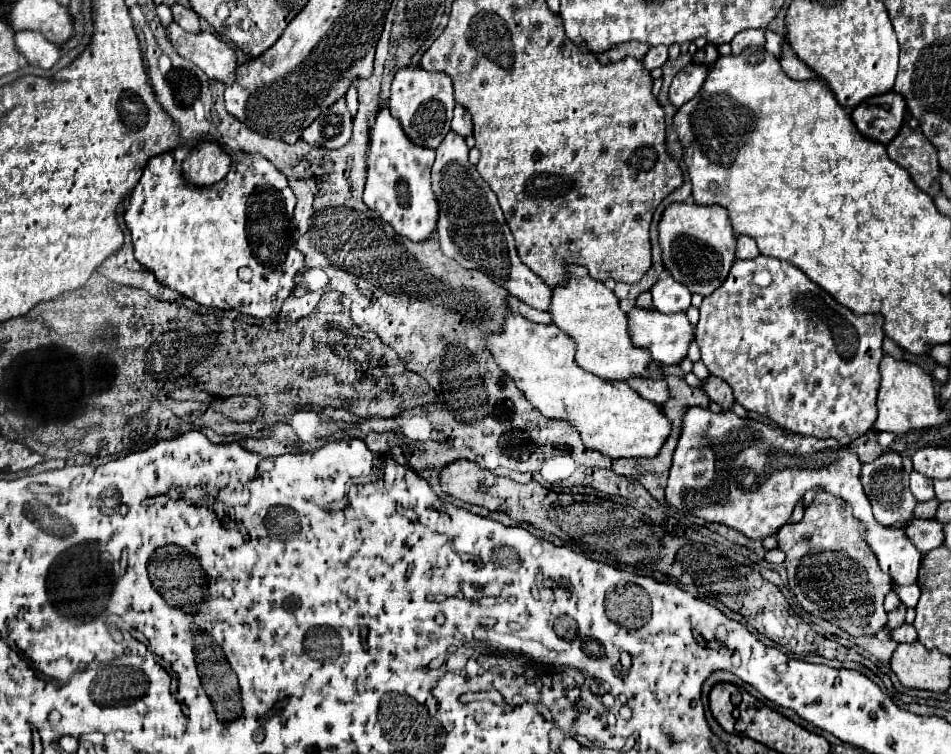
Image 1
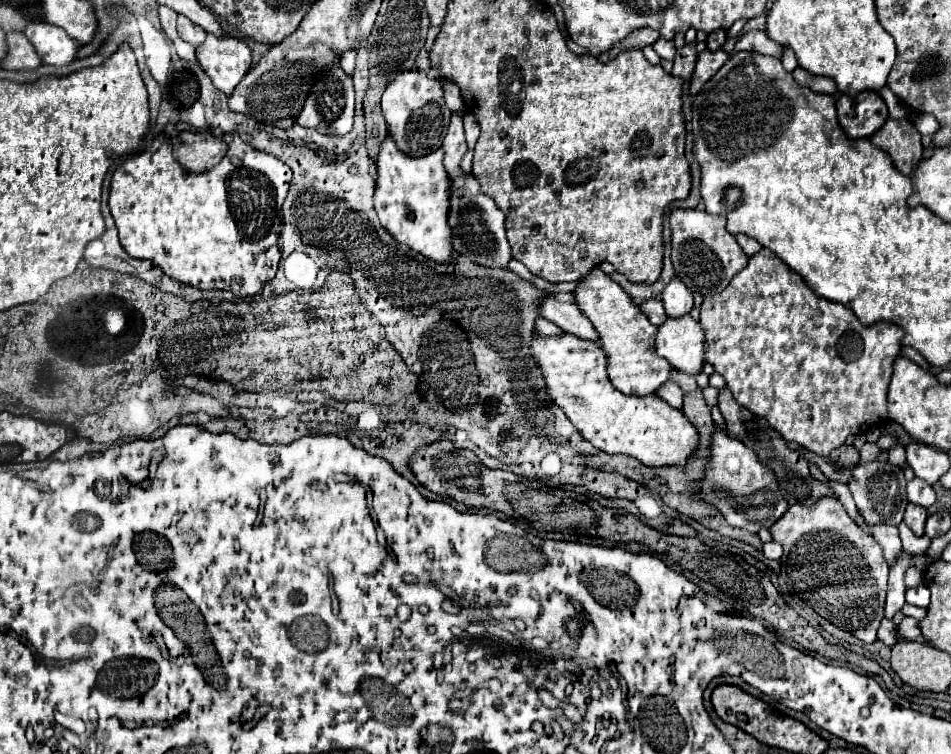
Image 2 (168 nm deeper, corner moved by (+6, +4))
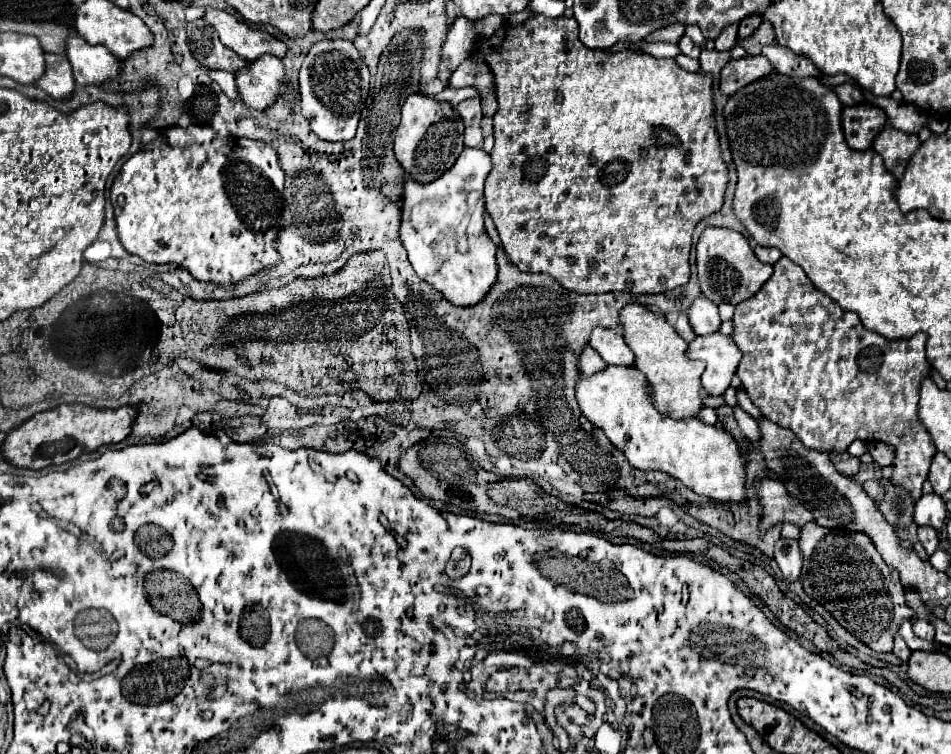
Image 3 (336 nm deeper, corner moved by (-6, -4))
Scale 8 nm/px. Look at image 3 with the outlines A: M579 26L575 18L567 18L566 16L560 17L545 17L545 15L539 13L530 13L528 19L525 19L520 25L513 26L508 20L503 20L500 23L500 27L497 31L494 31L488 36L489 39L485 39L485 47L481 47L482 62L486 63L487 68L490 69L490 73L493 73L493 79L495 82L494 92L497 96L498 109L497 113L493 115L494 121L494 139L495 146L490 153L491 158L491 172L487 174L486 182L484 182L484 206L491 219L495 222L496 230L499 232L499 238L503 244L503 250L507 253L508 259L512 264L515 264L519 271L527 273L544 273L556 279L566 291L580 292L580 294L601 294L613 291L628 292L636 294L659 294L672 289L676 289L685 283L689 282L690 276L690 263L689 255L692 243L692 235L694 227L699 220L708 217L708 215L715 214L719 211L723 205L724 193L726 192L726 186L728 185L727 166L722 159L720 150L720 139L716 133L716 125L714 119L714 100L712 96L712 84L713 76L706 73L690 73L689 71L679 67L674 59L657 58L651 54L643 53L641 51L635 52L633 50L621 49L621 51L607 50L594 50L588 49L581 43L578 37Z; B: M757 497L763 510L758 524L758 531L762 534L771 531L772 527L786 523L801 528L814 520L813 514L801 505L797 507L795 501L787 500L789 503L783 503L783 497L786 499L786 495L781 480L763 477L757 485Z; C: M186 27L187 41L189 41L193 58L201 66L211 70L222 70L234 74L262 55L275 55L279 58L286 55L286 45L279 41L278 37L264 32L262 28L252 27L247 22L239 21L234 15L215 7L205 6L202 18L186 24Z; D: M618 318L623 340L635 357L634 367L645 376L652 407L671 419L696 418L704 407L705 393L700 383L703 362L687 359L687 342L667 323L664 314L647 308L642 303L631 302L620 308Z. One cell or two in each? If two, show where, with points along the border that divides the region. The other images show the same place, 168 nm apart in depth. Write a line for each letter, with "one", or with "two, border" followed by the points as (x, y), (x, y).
A: one
B: one
C: two, border (202, 17), (214, 28), (218, 38), (228, 48), (231, 48), (242, 58), (249, 61)
D: one

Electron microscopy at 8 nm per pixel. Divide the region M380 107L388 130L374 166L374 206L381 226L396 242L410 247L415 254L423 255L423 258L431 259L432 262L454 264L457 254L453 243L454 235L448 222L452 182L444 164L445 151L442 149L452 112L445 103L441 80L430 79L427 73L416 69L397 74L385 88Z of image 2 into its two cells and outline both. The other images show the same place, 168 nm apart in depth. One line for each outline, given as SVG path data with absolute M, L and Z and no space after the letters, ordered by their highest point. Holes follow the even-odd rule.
M416 69L397 74L385 88L380 107L388 136L405 156L423 157L442 148L452 112L445 103L440 78L430 79L427 73Z
M386 136L381 143L374 166L376 172L374 206L383 230L388 231L396 242L410 247L415 254L423 255L423 258L431 259L432 262L454 264L457 254L453 243L454 235L448 222L452 182L444 164L444 155L445 151L440 148L423 157L408 157L399 151L391 136Z

